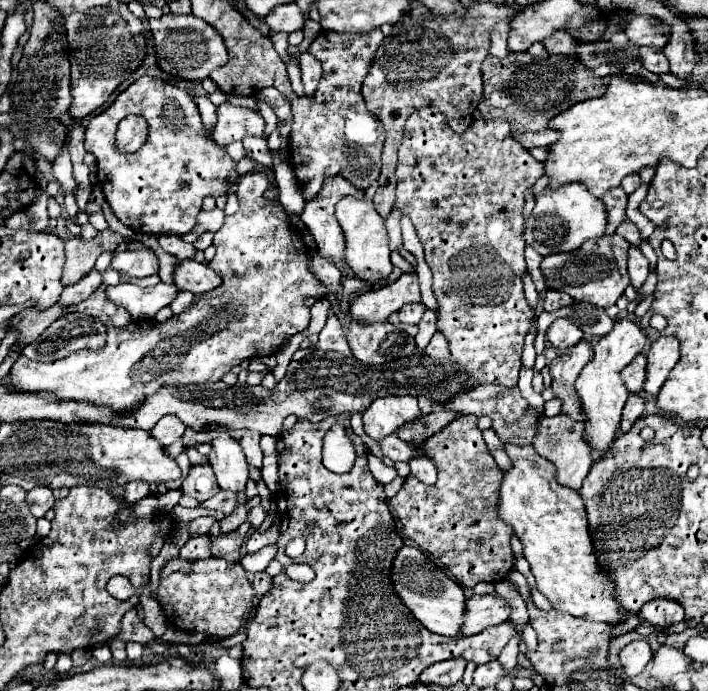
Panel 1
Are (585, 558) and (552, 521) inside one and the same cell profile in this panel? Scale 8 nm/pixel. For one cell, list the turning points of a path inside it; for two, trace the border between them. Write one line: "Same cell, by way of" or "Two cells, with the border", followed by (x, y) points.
Same cell, by way of (564, 547)

